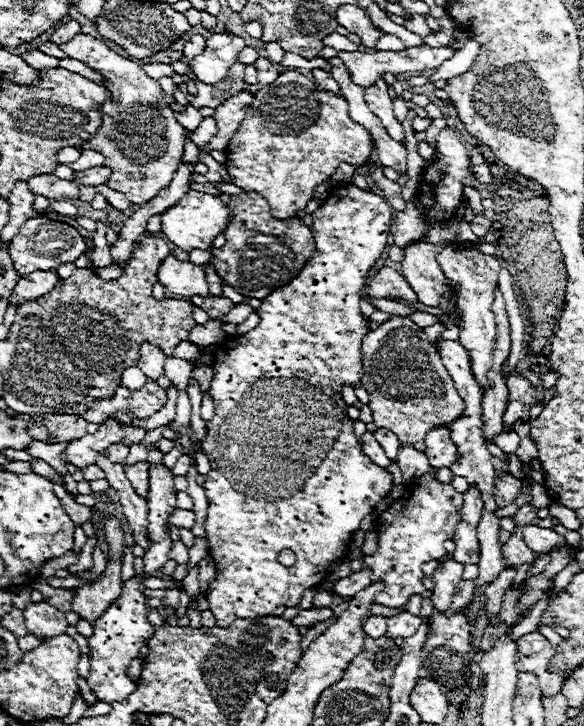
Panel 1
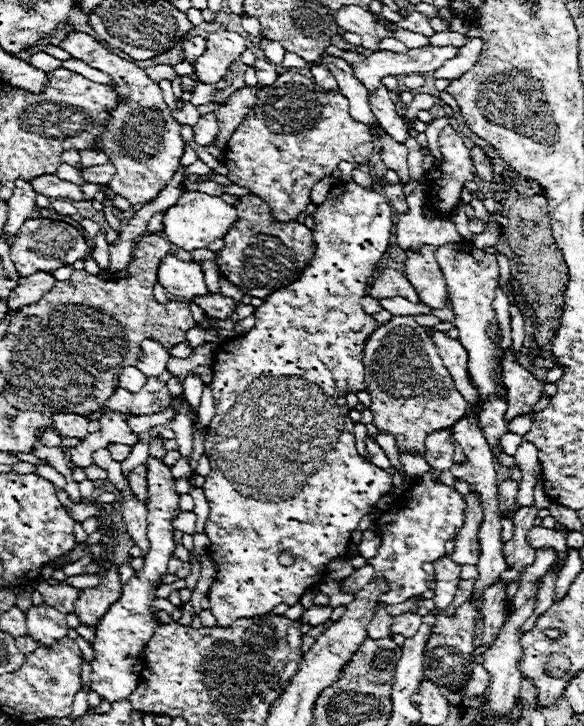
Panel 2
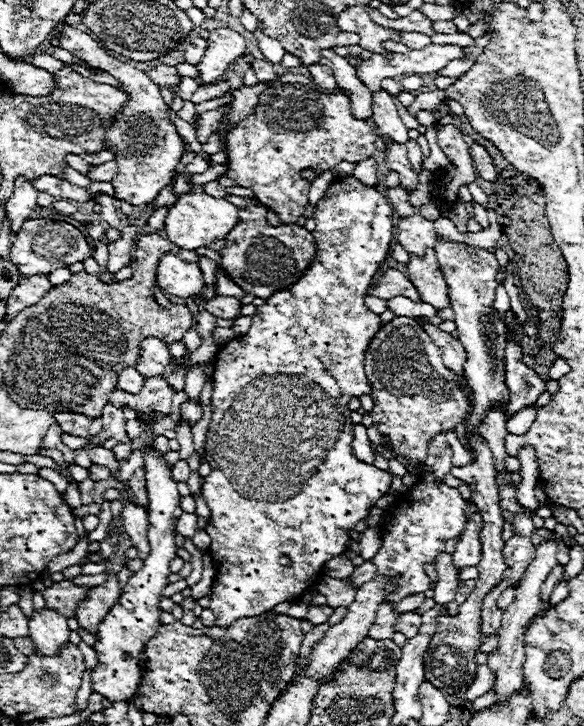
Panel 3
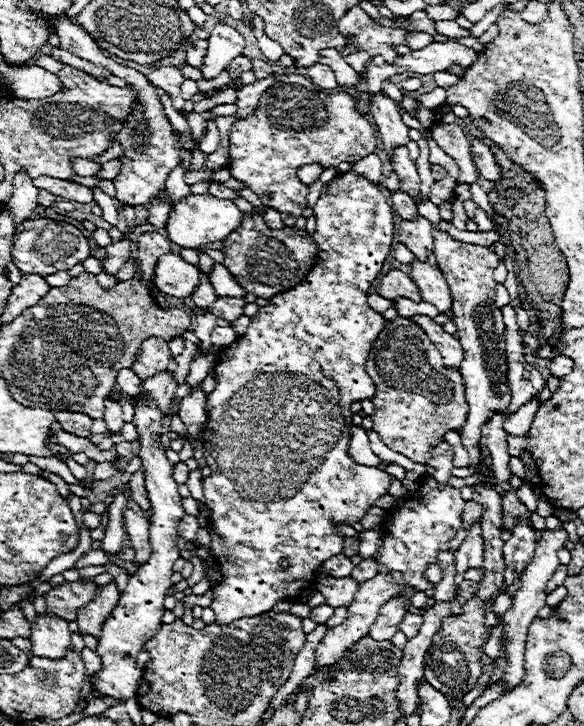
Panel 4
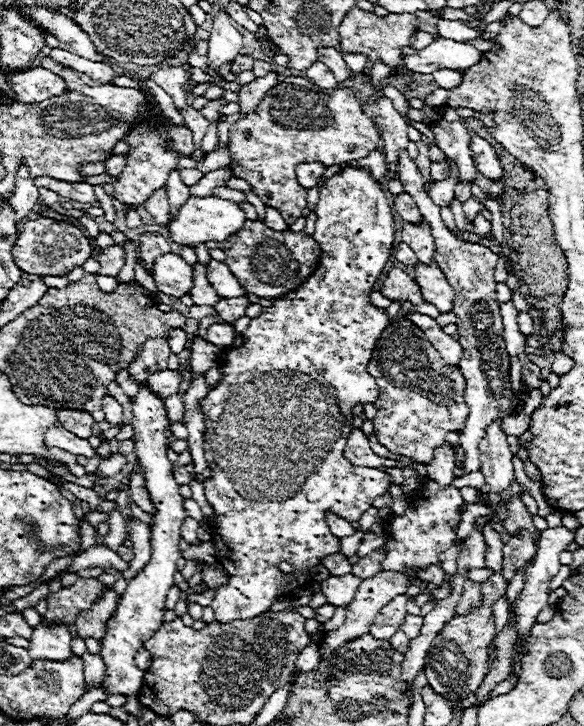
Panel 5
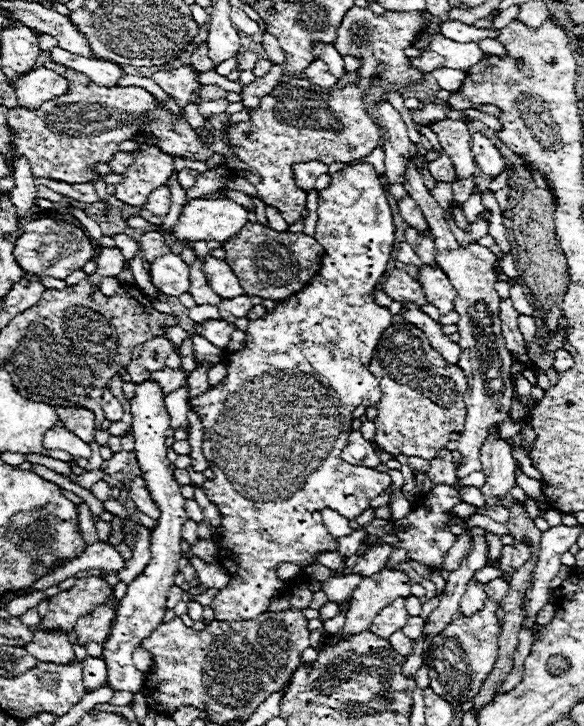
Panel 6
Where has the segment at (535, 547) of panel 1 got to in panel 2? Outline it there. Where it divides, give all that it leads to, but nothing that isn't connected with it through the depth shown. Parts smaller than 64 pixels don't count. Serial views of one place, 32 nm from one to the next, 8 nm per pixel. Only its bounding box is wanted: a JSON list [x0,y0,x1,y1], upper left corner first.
[527,526,568,561]

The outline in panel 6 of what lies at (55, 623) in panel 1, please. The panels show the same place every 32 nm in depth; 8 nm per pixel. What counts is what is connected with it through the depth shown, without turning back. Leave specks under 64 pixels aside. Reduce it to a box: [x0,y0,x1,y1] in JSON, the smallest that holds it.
[26,630,74,664]

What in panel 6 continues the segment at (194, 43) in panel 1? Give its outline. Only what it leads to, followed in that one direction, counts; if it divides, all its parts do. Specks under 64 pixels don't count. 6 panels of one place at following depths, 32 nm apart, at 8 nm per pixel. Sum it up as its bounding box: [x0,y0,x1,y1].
[190,42,214,72]

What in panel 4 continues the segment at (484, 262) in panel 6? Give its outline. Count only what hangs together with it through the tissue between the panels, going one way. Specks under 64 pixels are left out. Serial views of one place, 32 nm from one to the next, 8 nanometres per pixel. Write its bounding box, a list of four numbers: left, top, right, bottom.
[390,146,510,464]

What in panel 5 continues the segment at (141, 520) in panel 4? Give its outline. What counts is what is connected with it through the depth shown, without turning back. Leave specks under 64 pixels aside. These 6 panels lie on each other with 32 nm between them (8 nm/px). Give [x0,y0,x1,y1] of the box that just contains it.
[122,512,150,580]

